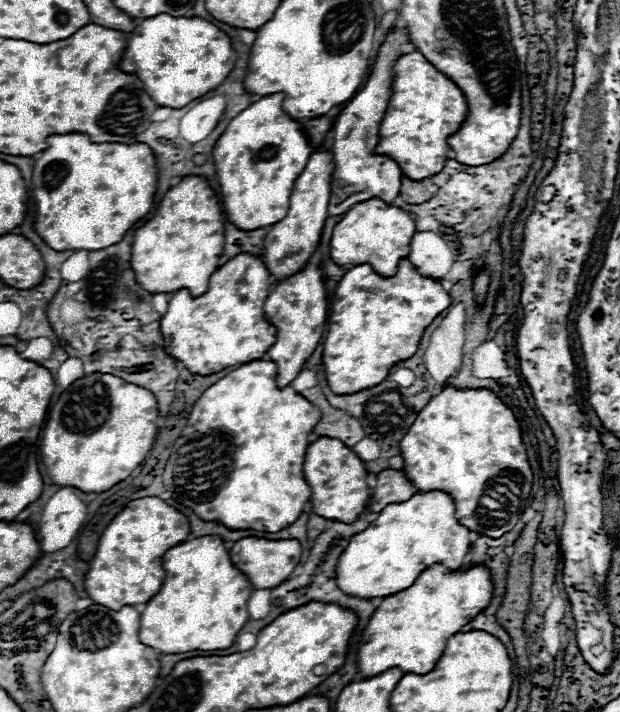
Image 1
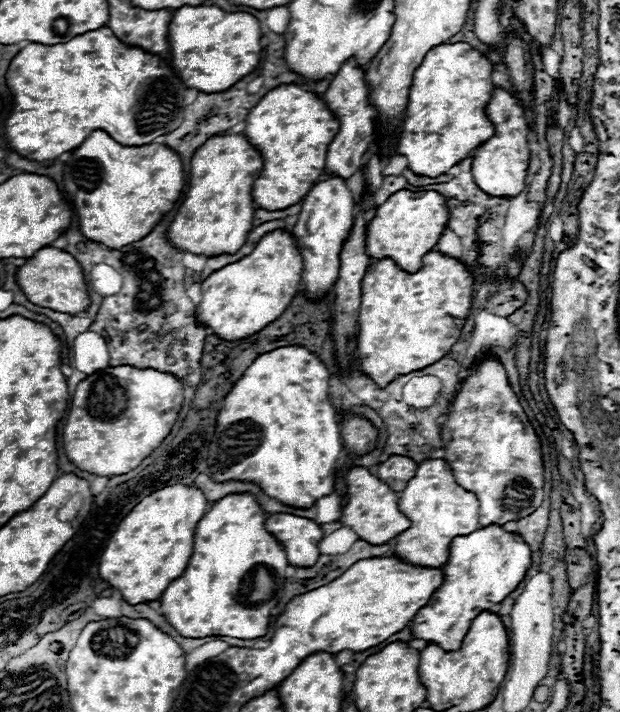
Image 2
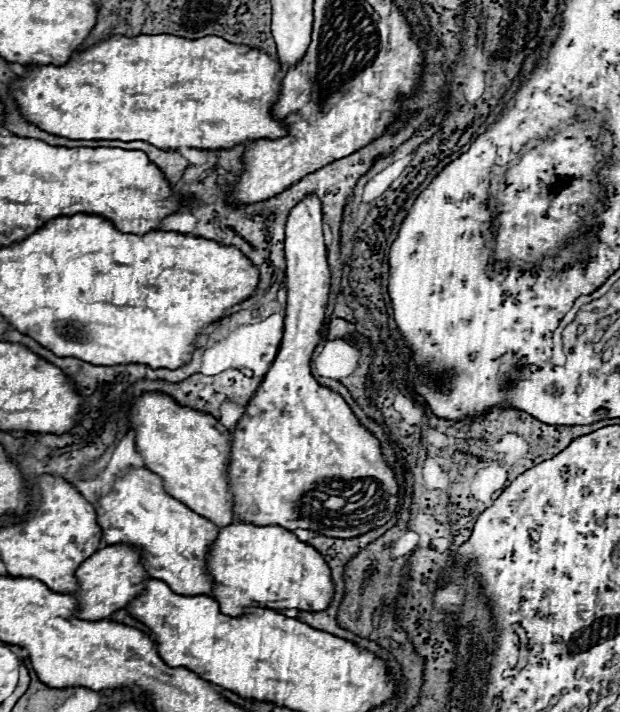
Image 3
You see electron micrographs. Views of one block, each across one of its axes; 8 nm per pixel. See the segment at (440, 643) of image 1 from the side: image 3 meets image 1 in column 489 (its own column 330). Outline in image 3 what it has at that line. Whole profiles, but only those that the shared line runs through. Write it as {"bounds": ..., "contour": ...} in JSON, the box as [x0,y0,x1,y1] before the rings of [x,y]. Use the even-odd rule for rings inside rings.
{"bounds":[208,524,334,616],"contour":[[[232,524],[220,528],[220,536],[210,546],[208,568],[214,576],[214,600],[226,616],[244,616],[252,608],[270,610],[326,610],[334,598],[332,572],[326,560],[312,546],[300,542],[280,526]]]}

